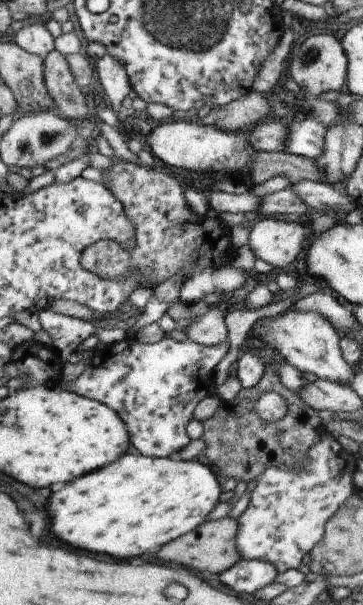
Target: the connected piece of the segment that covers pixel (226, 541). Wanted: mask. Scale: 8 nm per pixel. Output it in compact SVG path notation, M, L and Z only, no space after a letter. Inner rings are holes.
M222 517L216 520L208 520L202 522L197 530L191 530L187 534L182 534L179 538L174 538L167 542L165 546L161 546L161 550L157 550L155 558L167 564L179 564L185 566L189 570L197 570L197 572L223 572L225 568L230 568L234 562L241 559L234 545L234 536L236 535L236 519L232 520Z

